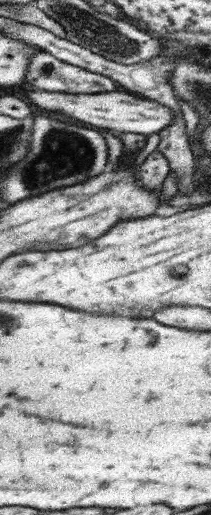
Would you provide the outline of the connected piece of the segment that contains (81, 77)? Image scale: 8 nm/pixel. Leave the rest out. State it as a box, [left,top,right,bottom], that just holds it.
[25,50,119,94]

